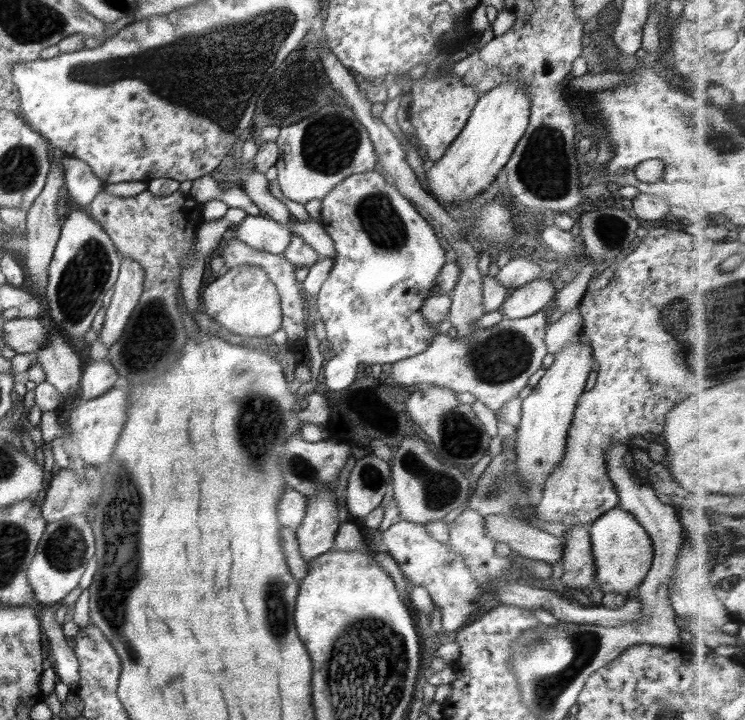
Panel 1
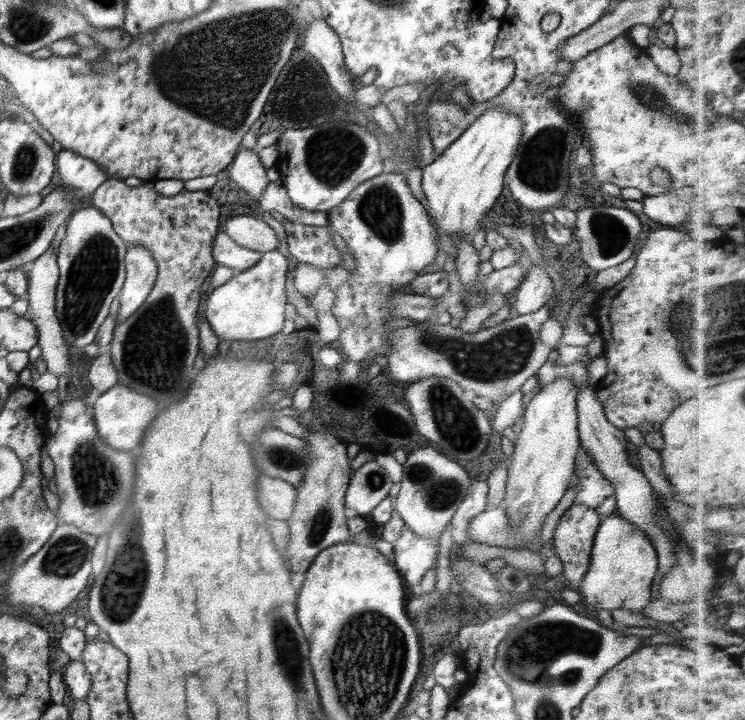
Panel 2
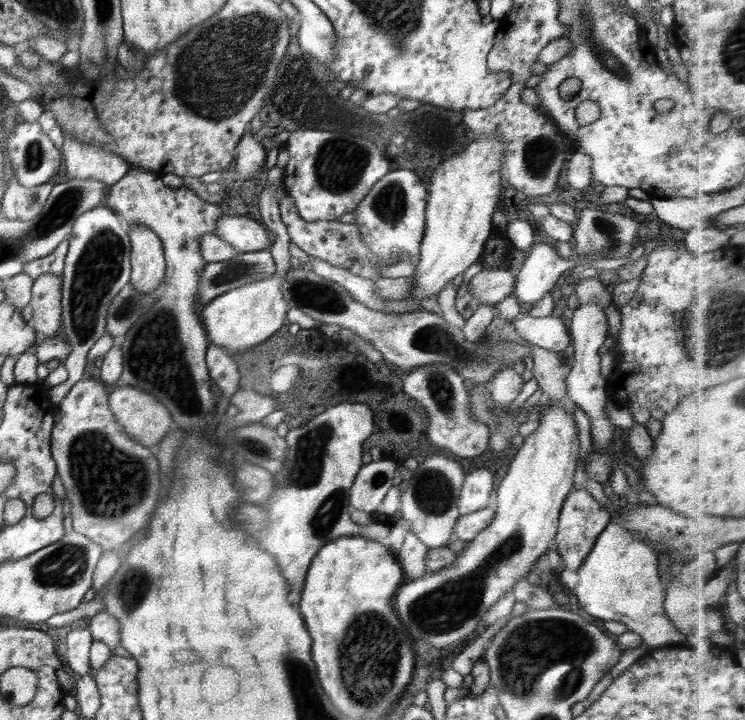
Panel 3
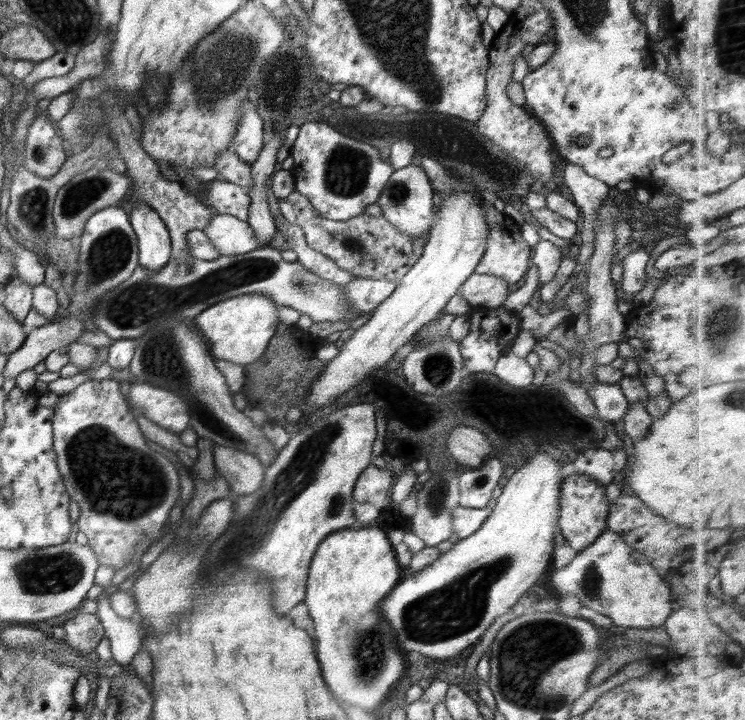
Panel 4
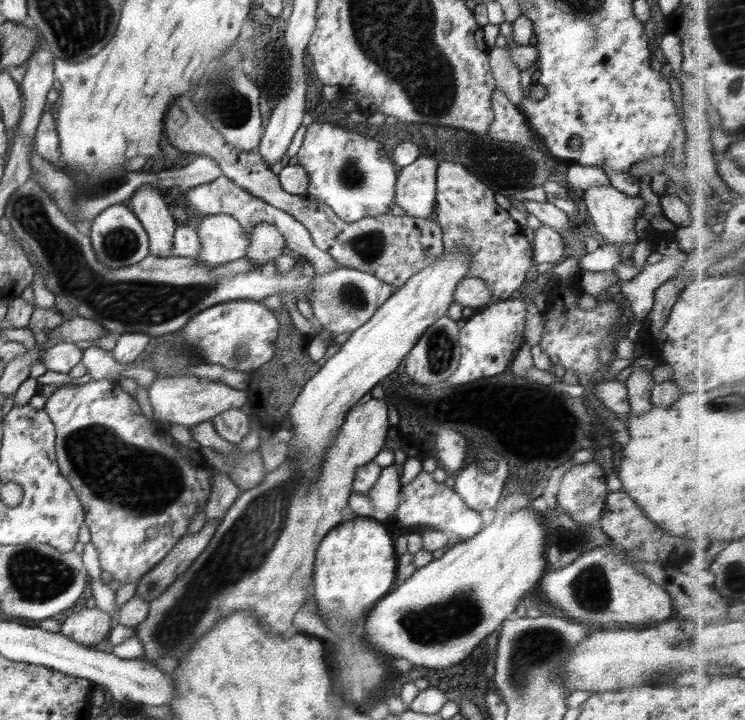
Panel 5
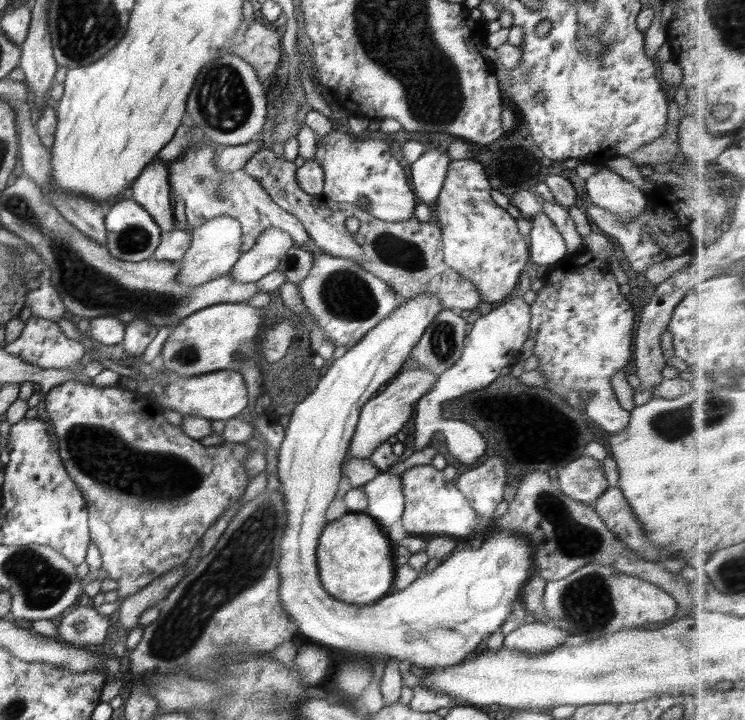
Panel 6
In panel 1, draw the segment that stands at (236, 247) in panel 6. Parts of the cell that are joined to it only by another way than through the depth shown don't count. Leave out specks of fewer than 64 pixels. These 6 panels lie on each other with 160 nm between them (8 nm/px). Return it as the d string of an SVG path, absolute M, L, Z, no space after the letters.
M263 214L247 215L234 229L236 239L245 242L250 248L270 254L284 253L292 238L292 232L285 224Z

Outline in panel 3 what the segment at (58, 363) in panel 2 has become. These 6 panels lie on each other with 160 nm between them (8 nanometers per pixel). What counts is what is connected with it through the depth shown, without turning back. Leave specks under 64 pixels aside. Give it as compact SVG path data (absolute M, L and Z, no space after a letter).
M50 273L34 280L30 306L34 310L31 326L40 331L45 338L52 338L61 326L61 288L62 278Z

